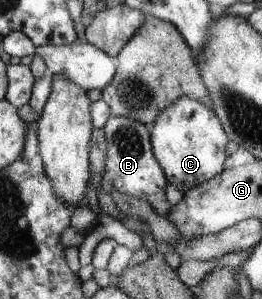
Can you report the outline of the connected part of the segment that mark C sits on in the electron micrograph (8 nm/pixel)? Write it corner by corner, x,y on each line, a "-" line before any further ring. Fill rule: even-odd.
191,97
178,99
167,107
150,127
150,143
155,143
154,155
159,155
159,163
167,167
167,179
171,179
171,185
177,187
183,195
225,171
225,147
229,140
215,112

